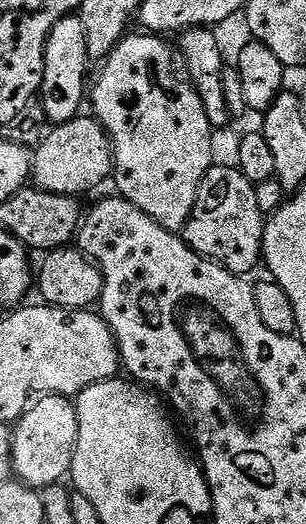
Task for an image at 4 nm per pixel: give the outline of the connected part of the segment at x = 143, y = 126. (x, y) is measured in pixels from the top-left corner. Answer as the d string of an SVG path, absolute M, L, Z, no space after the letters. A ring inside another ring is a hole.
M128 34L123 37L121 43L107 55L107 59L102 61L99 77L94 77L93 83L89 88L89 108L93 113L94 119L102 124L108 136L111 138L111 150L115 153L115 167L113 169L113 184L119 187L118 195L124 200L128 200L133 206L140 208L149 218L157 221L162 228L168 228L176 234L182 233L183 227L187 225L187 219L191 217L191 211L197 198L199 184L205 178L205 174L213 166L211 160L211 135L213 129L209 118L205 118L205 106L201 106L201 98L197 90L192 86L190 80L181 75L180 65L177 63L177 52L174 47L166 44L166 39L160 38L155 34L142 34L143 36L134 36Z

